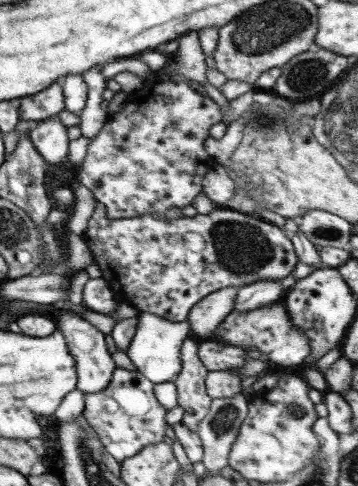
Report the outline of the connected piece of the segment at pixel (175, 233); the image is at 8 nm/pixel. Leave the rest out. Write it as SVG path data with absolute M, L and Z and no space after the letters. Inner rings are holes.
M99 201L89 219L88 228L81 235L89 246L94 261L99 265L103 279L114 293L140 312L154 313L175 323L185 321L191 308L206 295L229 287L241 287L259 280L282 280L291 274L298 257L289 234L284 228L265 222L258 216L231 209L216 208L209 214L183 216L170 221L154 215L139 215L132 218L109 219L106 207ZM187 233L203 233L203 251L191 251L185 243Z

